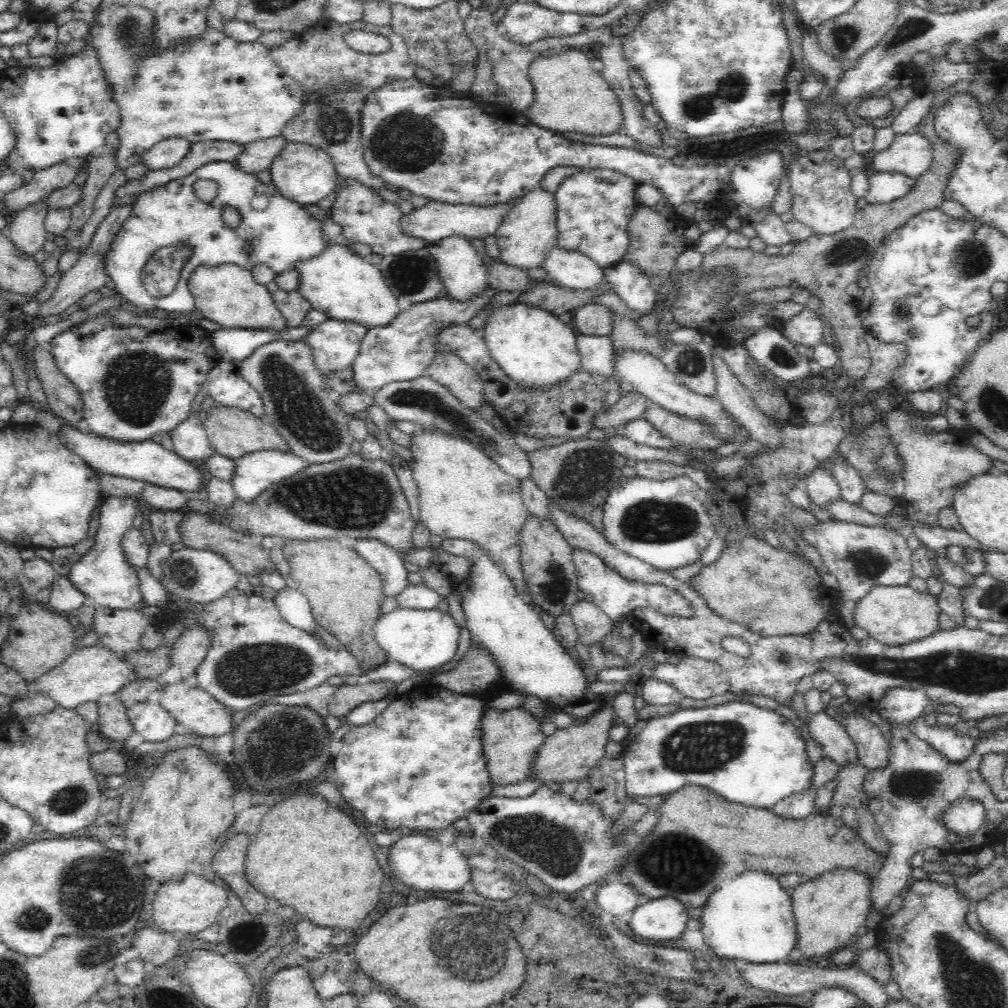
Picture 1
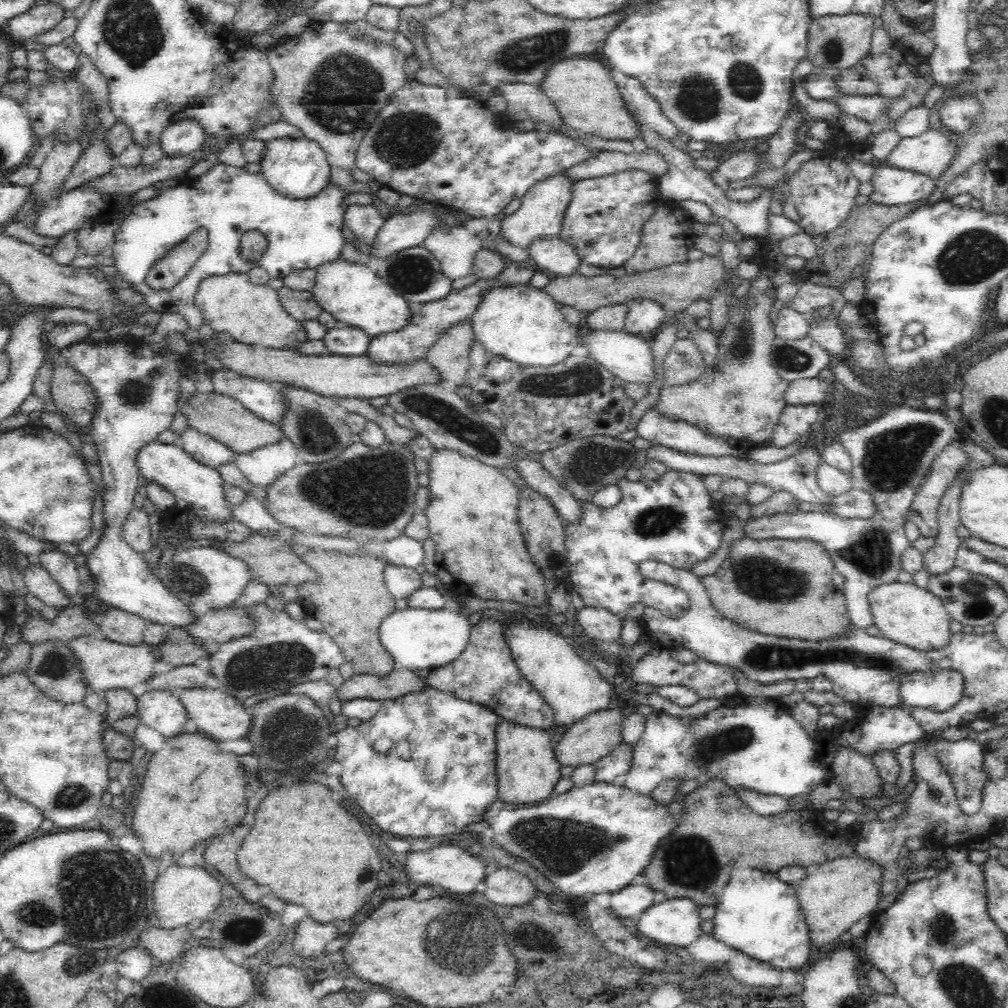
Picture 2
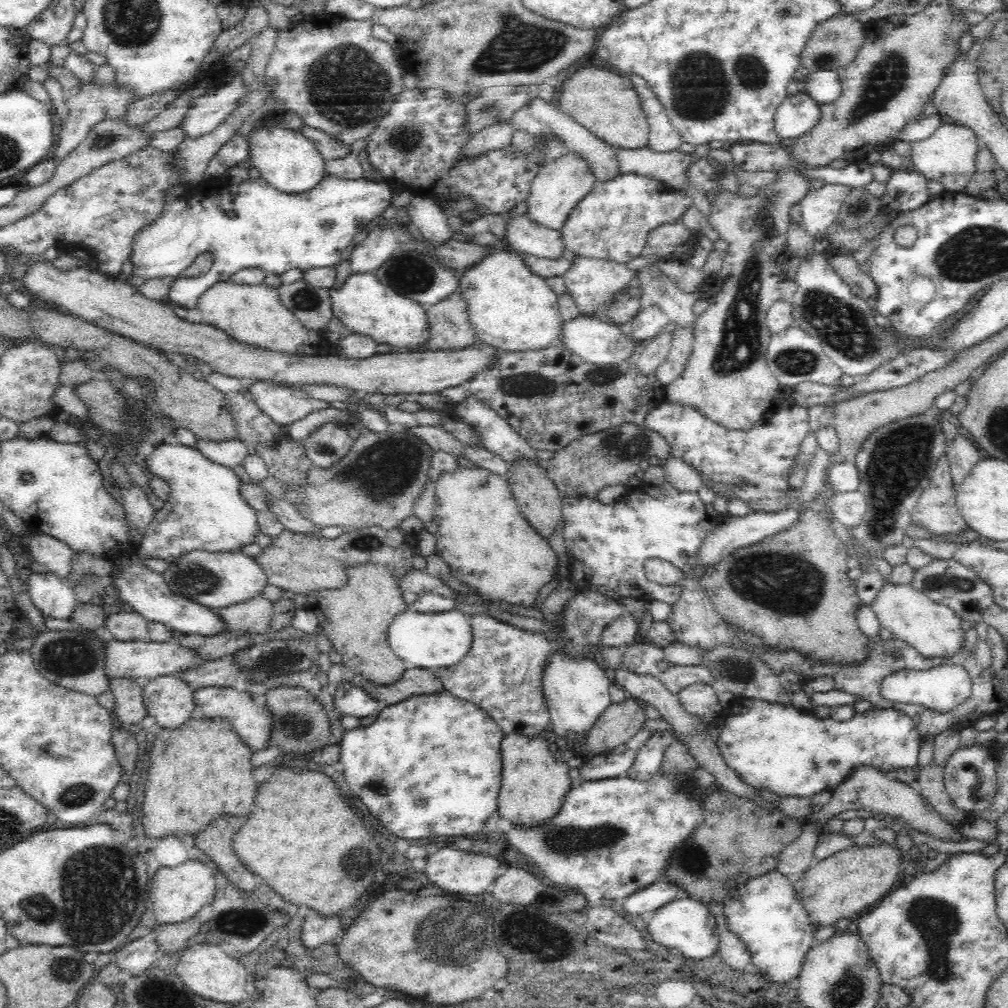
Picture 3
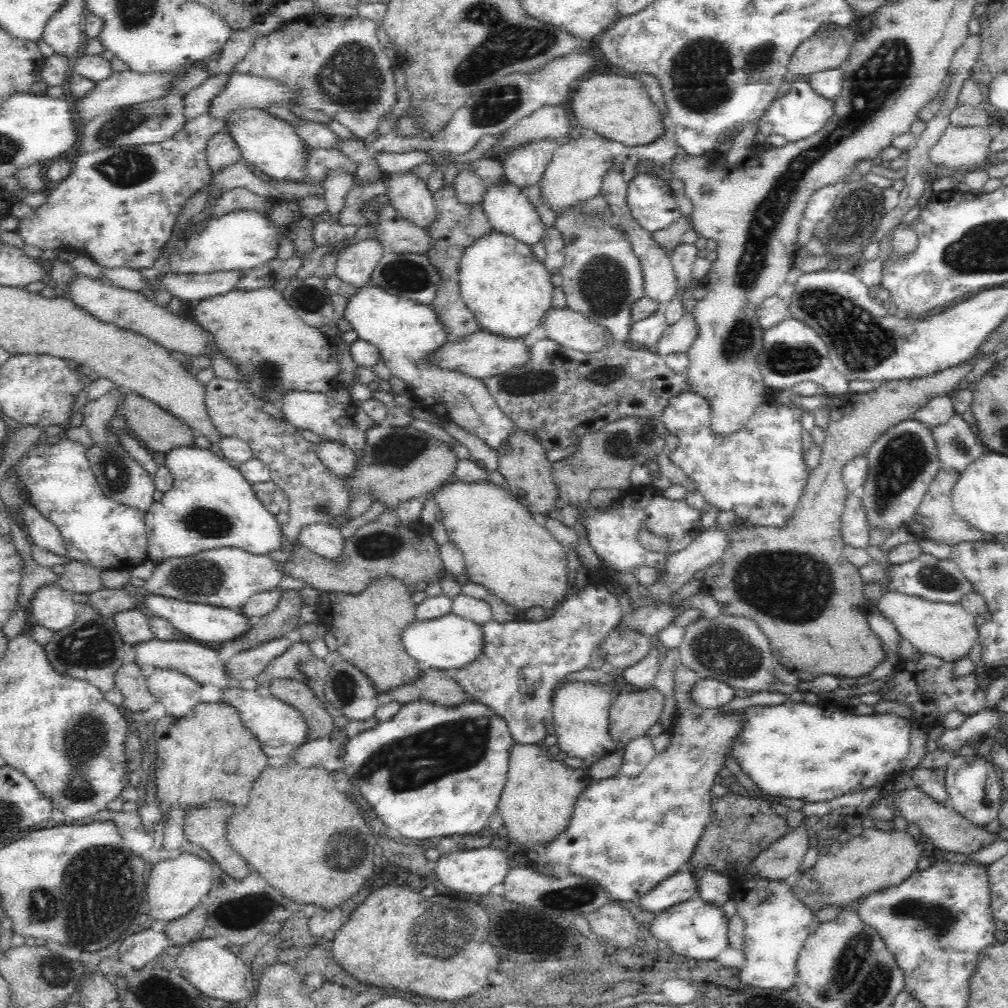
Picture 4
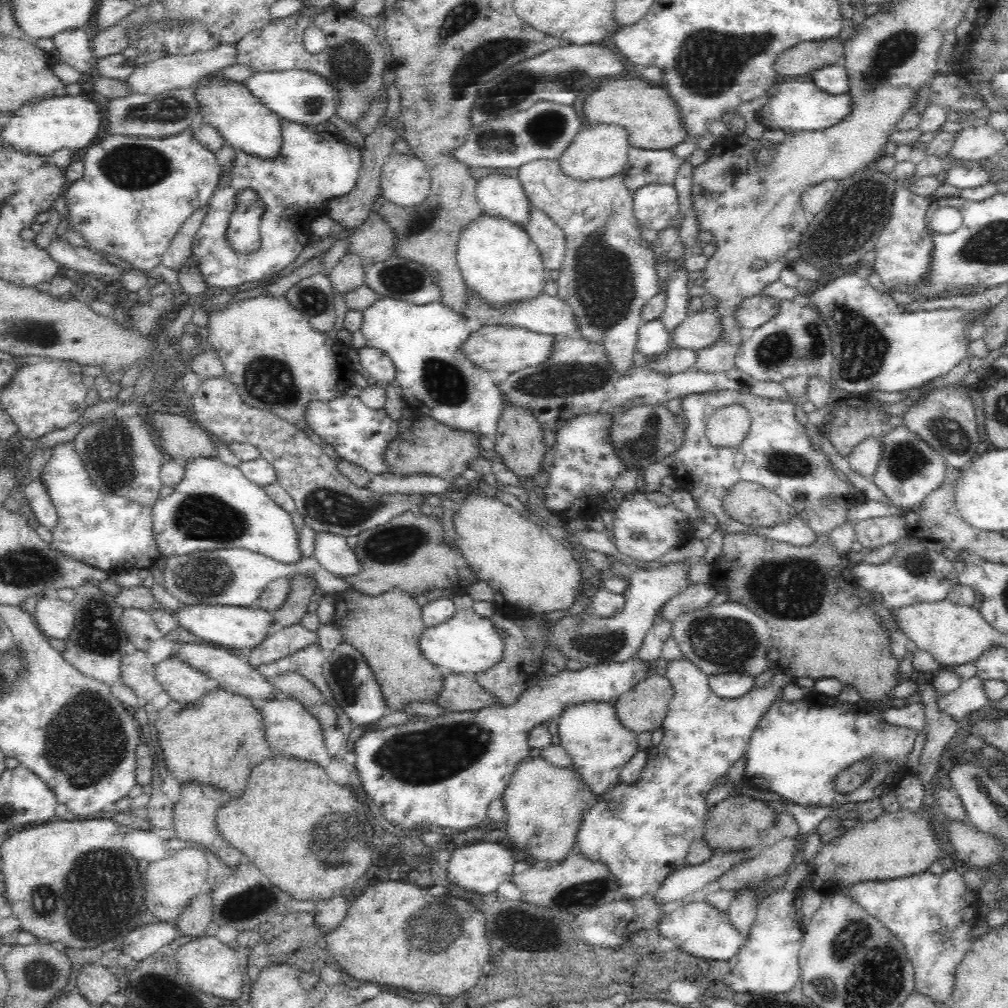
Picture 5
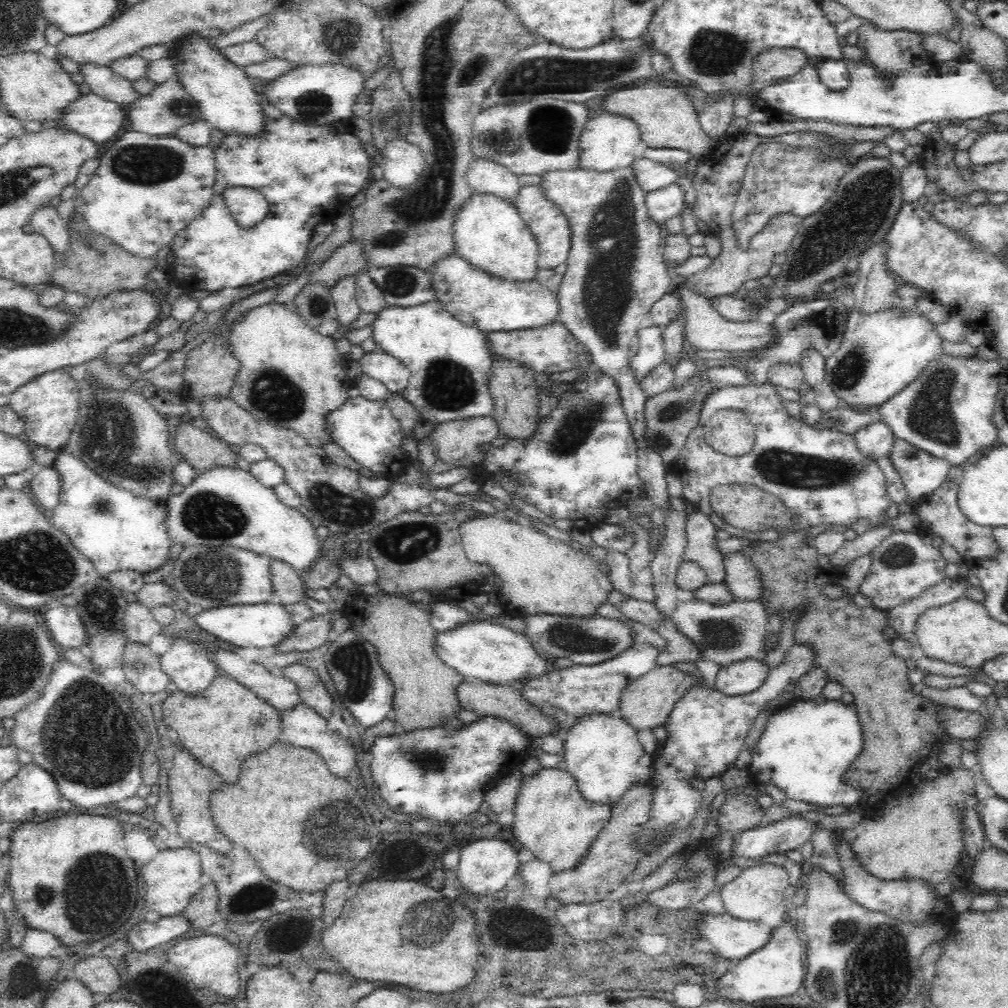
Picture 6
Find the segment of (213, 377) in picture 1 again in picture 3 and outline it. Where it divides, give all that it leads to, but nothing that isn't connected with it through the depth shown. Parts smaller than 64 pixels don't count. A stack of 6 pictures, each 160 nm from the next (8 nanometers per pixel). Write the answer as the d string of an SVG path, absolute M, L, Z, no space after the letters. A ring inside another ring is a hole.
M260 380L247 381L246 387L247 392L244 395L252 400L263 414L283 427L310 415L313 411L329 407L328 403L312 399L298 388L278 386Z

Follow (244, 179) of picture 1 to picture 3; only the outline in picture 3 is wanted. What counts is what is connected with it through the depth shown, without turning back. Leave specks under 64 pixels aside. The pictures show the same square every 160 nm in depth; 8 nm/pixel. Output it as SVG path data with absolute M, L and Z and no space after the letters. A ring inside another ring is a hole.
M223 172L218 175L212 175L211 178L205 178L198 184L191 184L190 188L186 191L183 191L175 198L168 200L166 204L162 206L162 212L158 214L158 218L156 218L154 222L142 226L142 228L134 234L134 238L132 238L132 250L130 250L130 258L128 259L132 263L132 272L134 276L139 280L142 280L142 282L153 278L174 278L172 284L170 284L170 288L168 288L168 294L166 294L166 299L164 301L170 305L175 304L184 308L194 309L197 306L200 295L206 290L206 288L208 288L208 286L212 286L212 284L216 284L216 282L222 282L222 280L227 280L229 276L236 274L236 272L243 268L261 268L268 273L281 275L292 268L299 268L301 271L305 271L318 267L334 267L340 260L342 260L340 256L342 256L344 249L354 240L356 234L360 232L358 224L360 224L360 222L369 223L370 220L374 220L376 216L382 215L382 212L386 210L386 207L390 206L392 191L393 189L391 188L391 185L384 180L382 182L374 182L368 181L368 179L363 179L362 177L360 179L345 179L337 177L334 174L326 174L326 176L312 190L308 192L288 194L280 192L277 188L274 188L270 183L267 183L261 175L250 176L246 180L235 182ZM204 252L210 252L210 254L214 255L214 261L210 270L201 276L181 276L180 274L182 274L182 272L184 272L184 270L186 270L186 268L188 268L188 266L190 266L190 264L192 264L200 254L204 254Z

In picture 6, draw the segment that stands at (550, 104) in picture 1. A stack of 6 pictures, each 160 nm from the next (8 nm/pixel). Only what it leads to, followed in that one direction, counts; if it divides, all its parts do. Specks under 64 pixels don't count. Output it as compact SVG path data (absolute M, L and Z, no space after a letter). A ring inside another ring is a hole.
M644 84L636 88L624 88L606 96L601 108L603 112L614 113L634 121L640 132L641 148L681 148L698 160L715 148L715 142L701 130L696 109L692 105L692 100L686 95L686 87L686 85Z

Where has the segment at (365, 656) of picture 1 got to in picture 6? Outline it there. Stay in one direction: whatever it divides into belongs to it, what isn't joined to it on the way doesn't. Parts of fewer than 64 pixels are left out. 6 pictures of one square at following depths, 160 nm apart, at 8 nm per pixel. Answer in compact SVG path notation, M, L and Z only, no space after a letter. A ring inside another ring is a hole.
M377 592L357 593L352 602L341 611L350 622L348 629L376 647L380 667L388 675L394 687L391 716L404 730L441 726L440 720L456 716L461 708L456 699L456 686L466 678L443 663L434 651L437 630L430 624L426 608L417 608L413 601L400 595Z

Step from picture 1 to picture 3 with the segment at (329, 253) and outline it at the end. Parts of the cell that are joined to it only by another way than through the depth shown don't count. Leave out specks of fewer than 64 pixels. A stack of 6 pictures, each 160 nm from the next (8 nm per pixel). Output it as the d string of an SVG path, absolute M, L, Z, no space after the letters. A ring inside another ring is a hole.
M352 272L341 286L328 288L328 291L332 314L342 321L347 332L370 337L377 345L410 348L410 351L430 339L426 307L382 284L372 273Z

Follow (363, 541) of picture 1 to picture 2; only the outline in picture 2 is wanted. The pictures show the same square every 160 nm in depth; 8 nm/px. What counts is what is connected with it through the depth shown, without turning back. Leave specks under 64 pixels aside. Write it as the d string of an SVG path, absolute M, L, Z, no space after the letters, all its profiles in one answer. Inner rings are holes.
M384 561L384 582L394 600L406 598L414 590L418 590L422 586L420 575L421 570L407 566L398 567Z

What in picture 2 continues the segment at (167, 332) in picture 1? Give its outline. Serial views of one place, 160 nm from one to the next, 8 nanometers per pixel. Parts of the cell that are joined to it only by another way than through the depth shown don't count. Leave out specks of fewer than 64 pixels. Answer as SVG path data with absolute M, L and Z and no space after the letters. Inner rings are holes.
M128 334L128 336L122 336L122 338L114 337L111 339L109 337L103 342L87 342L86 339L87 338L84 338L84 340L82 341L74 342L68 347L60 347L59 351L60 355L62 355L62 357L64 358L64 364L66 364L67 367L70 367L74 371L78 372L86 381L88 381L88 385L91 387L92 390L94 390L95 396L97 397L97 406L94 412L94 416L92 416L92 420L90 420L90 434L94 439L95 445L97 446L97 451L99 454L99 467L100 469L102 469L102 477L104 479L104 488L101 494L101 497L103 499L102 510L104 528L102 529L102 533L100 535L98 544L96 544L95 548L91 550L90 553L85 555L82 559L86 568L88 568L88 572L90 572L91 574L90 579L94 581L94 589L97 590L95 596L98 597L101 600L101 602L106 602L110 604L110 606L121 609L122 611L136 614L142 619L146 619L148 622L171 627L186 626L186 624L192 624L192 622L194 622L194 620L196 620L197 618L194 616L194 612L190 609L191 606L188 606L186 603L184 603L182 599L170 593L170 591L168 591L168 588L162 585L162 581L158 579L156 573L152 572L152 569L150 569L150 565L148 565L148 563L144 561L143 554L134 551L134 549L130 547L130 545L126 542L126 539L123 537L123 524L125 523L126 517L130 514L130 511L133 509L132 503L137 493L136 488L138 488L139 469L138 466L135 464L134 456L136 456L136 452L138 452L138 450L140 450L142 446L145 446L145 444L148 444L149 442L156 441L158 435L161 432L164 432L165 430L168 430L170 428L170 424L173 418L176 414L179 413L180 410L180 382L182 377L185 376L188 378L188 376L191 374L191 372L189 372L189 365L192 365L193 362L189 361L193 361L193 359L189 355L179 357L170 350L163 353L155 352L155 350L152 347L147 346L143 342L140 336L135 337L131 334Z

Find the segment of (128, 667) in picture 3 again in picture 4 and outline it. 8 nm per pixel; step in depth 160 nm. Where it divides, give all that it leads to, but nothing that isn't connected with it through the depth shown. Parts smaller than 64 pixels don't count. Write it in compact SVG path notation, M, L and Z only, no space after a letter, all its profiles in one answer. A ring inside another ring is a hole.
M154 638L152 640L146 640L146 642L132 644L132 649L134 649L134 663L140 668L146 665L152 665L156 669L182 672L182 674L192 677L194 681L198 681L201 685L213 684L221 690L238 686L234 679L228 677L226 667L218 659L216 651L202 644L176 639L163 641Z

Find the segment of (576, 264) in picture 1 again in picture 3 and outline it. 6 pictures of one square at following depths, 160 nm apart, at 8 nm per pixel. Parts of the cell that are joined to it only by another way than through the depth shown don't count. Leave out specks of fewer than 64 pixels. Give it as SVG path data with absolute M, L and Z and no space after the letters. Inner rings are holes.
M506 213L504 218L507 221L508 247L512 250L544 259L564 259L565 244L561 231L538 225L530 221L526 214L511 218Z

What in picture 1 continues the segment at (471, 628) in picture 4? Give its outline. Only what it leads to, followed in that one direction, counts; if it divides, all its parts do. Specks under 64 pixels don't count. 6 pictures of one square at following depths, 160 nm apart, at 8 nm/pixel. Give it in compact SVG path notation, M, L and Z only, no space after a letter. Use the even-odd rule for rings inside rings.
M400 607L384 614L373 626L375 641L386 651L387 660L398 662L416 671L432 671L450 662L458 648L459 630L452 616L443 614L438 609Z

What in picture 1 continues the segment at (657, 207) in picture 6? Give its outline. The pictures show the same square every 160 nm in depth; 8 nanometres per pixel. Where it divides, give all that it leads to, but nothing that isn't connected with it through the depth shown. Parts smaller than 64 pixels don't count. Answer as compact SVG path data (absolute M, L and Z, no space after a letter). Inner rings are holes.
M581 169L566 176L554 192L557 247L581 252L602 268L620 262L628 248L628 218L639 206L634 199L638 185L630 176L610 169Z

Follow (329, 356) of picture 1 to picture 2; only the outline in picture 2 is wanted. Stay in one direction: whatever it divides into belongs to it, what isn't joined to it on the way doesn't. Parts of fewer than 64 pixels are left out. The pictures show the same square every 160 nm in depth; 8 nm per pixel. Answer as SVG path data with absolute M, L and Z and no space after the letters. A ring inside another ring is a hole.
M346 324L327 329L327 334L321 340L329 356L362 356L369 347L366 332Z

